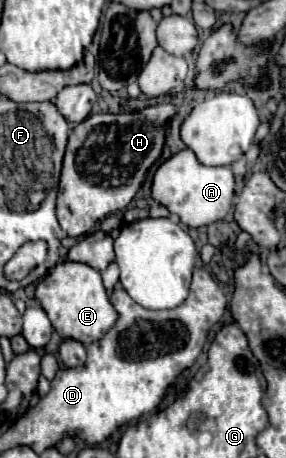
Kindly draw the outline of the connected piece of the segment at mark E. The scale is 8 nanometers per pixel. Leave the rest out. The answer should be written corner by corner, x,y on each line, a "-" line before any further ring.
64,260
54,266
52,272
36,286
36,300
48,314
54,330
62,338
74,338
84,346
90,346
94,340
100,340
118,320
118,312
108,300
100,272
88,264

